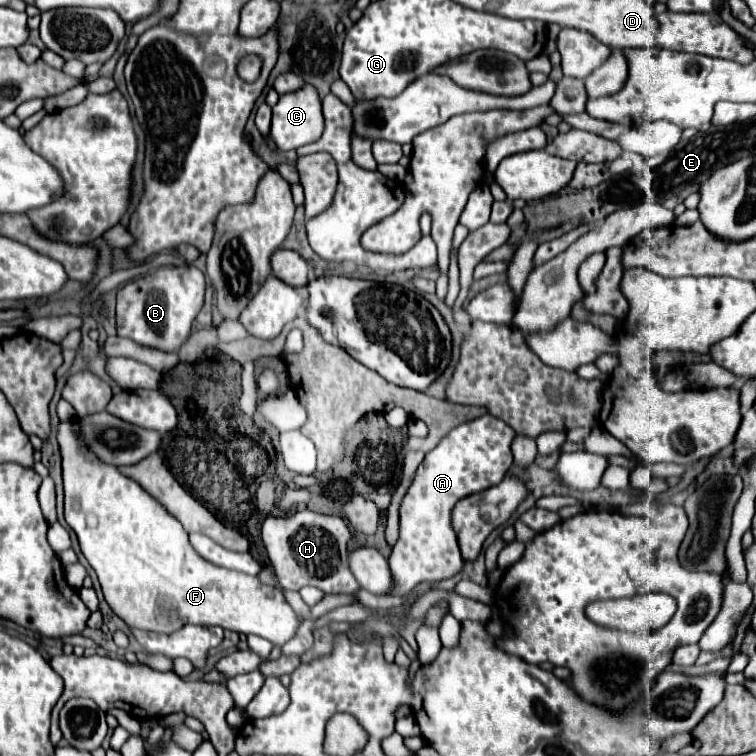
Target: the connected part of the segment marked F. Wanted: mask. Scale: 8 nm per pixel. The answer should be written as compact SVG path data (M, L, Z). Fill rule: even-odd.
M61 423L59 425L59 433L57 433L57 439L59 439L59 447L61 447L61 457L63 457L63 483L65 483L65 521L69 523L69 527L75 531L77 539L79 539L79 547L81 547L81 553L85 555L85 559L89 561L89 565L95 569L97 577L99 577L99 583L101 583L101 591L103 591L103 597L105 601L109 603L111 611L123 619L129 627L133 629L145 629L145 631L155 631L155 633L173 633L177 629L181 629L183 625L187 623L193 623L193 625L219 625L223 629L229 629L229 631L237 631L237 633L255 633L259 637L265 637L269 639L271 643L277 643L277 645L285 645L289 639L295 637L295 631L297 631L297 617L295 617L295 611L291 609L291 605L285 601L281 589L273 589L273 587L267 587L267 585L261 585L257 577L251 577L251 575L245 575L245 573L239 573L239 571L229 571L225 567L217 567L213 563L209 563L207 559L201 559L201 555L197 555L197 551L193 551L189 539L187 539L187 533L185 529L181 527L181 523L159 503L155 501L149 493L145 493L141 489L139 483L135 483L133 479L127 479L125 475L121 475L117 471L117 467L113 465L105 465L101 461L97 461L97 457L85 449L85 443L81 439L77 439L75 435L75 429L77 425L75 423Z

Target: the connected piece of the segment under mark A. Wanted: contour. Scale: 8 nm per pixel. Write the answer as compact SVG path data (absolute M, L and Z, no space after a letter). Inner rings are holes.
M479 417L479 419L461 423L455 429L451 429L439 441L439 445L425 455L425 459L417 467L415 479L413 479L411 487L407 489L407 493L401 501L401 507L399 507L399 523L401 523L399 541L387 559L389 569L393 569L393 583L397 583L397 591L393 591L391 597L405 595L421 581L439 581L439 579L453 577L455 573L461 571L463 557L461 557L461 551L457 545L457 535L451 527L451 509L455 507L455 503L459 499L479 493L479 491L485 491L485 489L501 483L505 473L513 465L513 455L511 455L513 439L515 439L515 431L507 423L503 423L495 417Z

